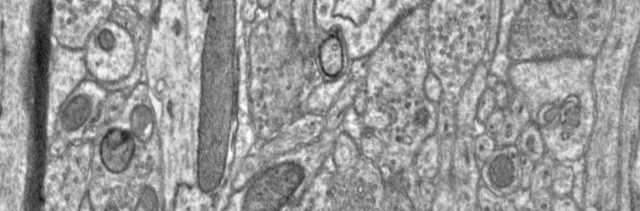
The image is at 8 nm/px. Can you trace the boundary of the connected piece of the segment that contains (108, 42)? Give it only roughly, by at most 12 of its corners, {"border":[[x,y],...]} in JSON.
{"border":[[111,18],[91,32],[87,69],[98,82],[127,77],[131,32]]}

